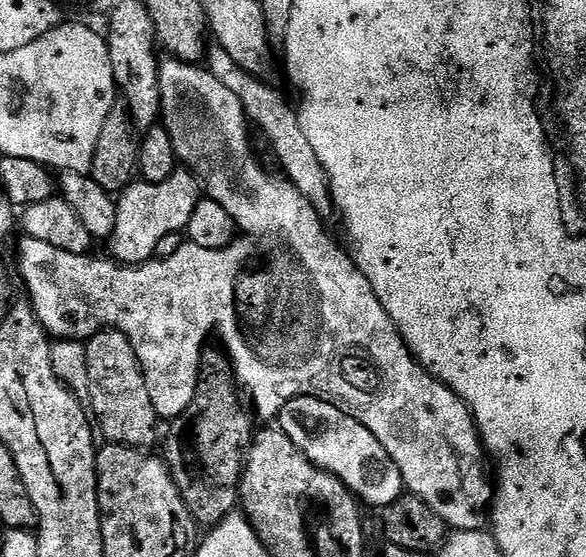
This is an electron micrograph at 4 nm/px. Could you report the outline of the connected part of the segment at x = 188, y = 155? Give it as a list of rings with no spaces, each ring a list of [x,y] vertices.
[[[173,57],[163,58],[159,62],[156,99],[157,102],[162,102],[160,123],[166,128],[174,150],[175,160],[190,172],[205,198],[222,206],[224,213],[228,213],[228,217],[232,219],[240,234],[227,247],[200,249],[194,243],[187,242],[180,249],[176,249],[176,253],[135,267],[123,265],[108,257],[105,257],[106,259],[93,259],[93,254],[90,253],[85,255],[68,253],[64,249],[56,249],[56,245],[48,245],[44,241],[22,237],[18,243],[18,251],[16,247],[16,271],[20,276],[20,282],[26,294],[30,296],[30,303],[34,307],[34,316],[38,319],[38,324],[43,331],[46,332],[47,336],[58,341],[73,339],[85,341],[103,329],[119,331],[124,338],[130,341],[130,345],[138,358],[138,366],[142,369],[142,376],[148,389],[148,397],[152,399],[152,409],[156,409],[158,418],[162,421],[173,421],[184,413],[184,409],[188,409],[188,405],[192,401],[192,393],[198,384],[200,374],[198,362],[202,359],[202,346],[205,345],[206,338],[209,335],[218,335],[219,341],[226,346],[226,355],[230,358],[231,365],[234,366],[233,378],[243,392],[246,390],[250,394],[250,399],[254,402],[252,411],[257,418],[259,415],[262,419],[270,419],[266,421],[277,420],[283,414],[284,408],[290,400],[304,395],[313,395],[315,399],[321,399],[323,403],[330,403],[334,407],[339,407],[348,417],[352,417],[357,423],[364,425],[364,429],[368,429],[368,433],[372,433],[372,437],[376,437],[376,441],[386,450],[390,460],[400,469],[405,490],[416,498],[424,500],[445,521],[447,528],[453,529],[455,532],[483,530],[487,526],[488,516],[492,511],[496,487],[491,476],[489,479],[486,476],[485,469],[482,468],[484,444],[476,430],[470,408],[466,406],[464,400],[459,399],[454,394],[452,388],[439,383],[410,354],[406,343],[403,342],[401,335],[395,329],[394,322],[388,317],[384,305],[376,297],[372,285],[366,280],[364,273],[360,273],[360,269],[354,263],[353,258],[345,250],[342,252],[334,244],[332,236],[326,235],[325,229],[322,228],[323,220],[313,205],[300,193],[300,189],[296,189],[285,174],[273,175],[272,172],[265,171],[258,164],[258,159],[254,156],[253,149],[250,148],[250,135],[246,132],[248,120],[246,112],[242,110],[242,102],[234,96],[232,89],[225,87],[205,66],[183,63],[181,59]]]

